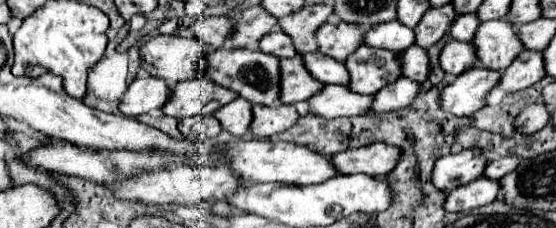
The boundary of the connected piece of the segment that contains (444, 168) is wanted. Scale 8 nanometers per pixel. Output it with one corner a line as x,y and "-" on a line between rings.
463,149
459,153
443,155
435,161
431,181
439,191
453,191
455,187
467,185
475,177
483,175
485,157
479,149

